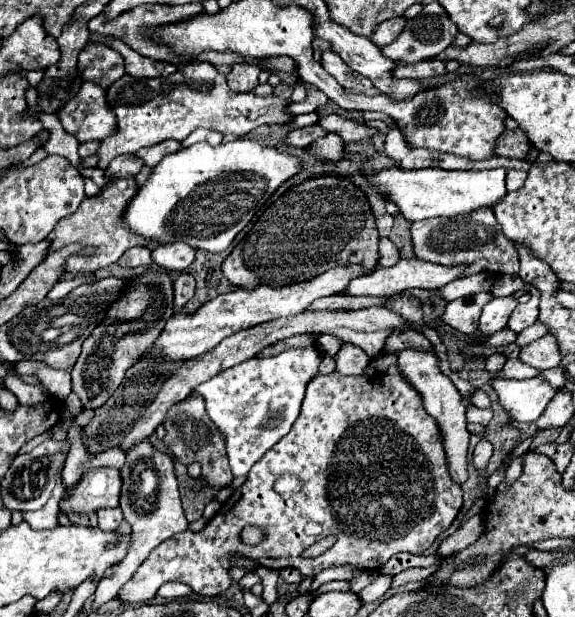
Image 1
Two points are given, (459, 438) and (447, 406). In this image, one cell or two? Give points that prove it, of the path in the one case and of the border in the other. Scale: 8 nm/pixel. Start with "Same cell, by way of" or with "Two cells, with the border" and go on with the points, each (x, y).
Same cell, by way of (451, 431)

